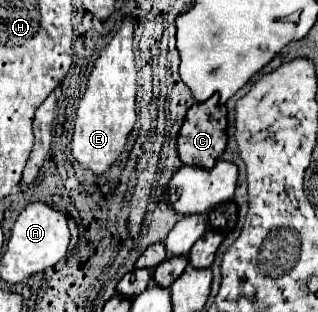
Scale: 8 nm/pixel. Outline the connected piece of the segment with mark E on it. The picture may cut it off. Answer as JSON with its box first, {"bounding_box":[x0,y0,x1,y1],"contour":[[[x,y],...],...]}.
{"bounding_box":[72,18,136,174],"contour":[[[126,18],[122,22],[122,28],[100,52],[88,76],[86,92],[76,108],[72,154],[84,168],[90,168],[94,174],[104,174],[112,166],[112,162],[118,160],[120,152],[124,150],[126,138],[136,122],[136,64],[132,52],[132,36],[134,20]]]}

